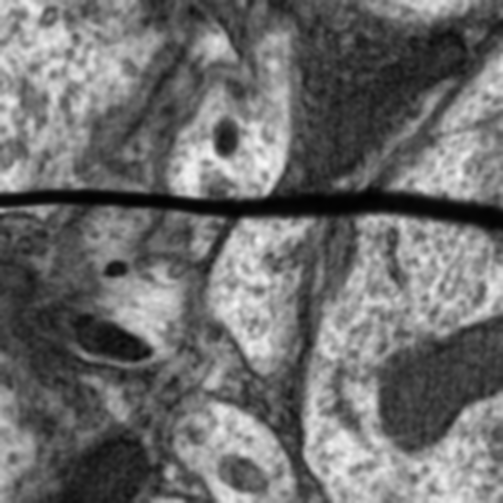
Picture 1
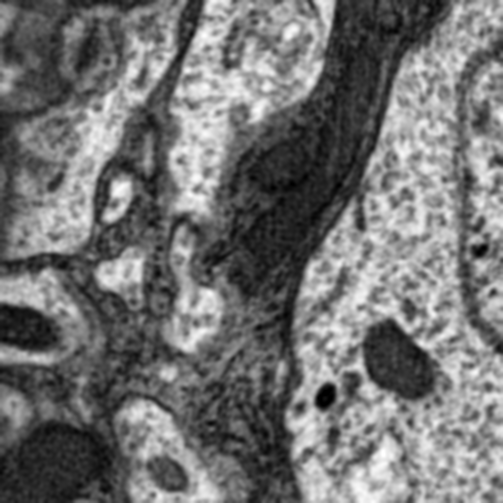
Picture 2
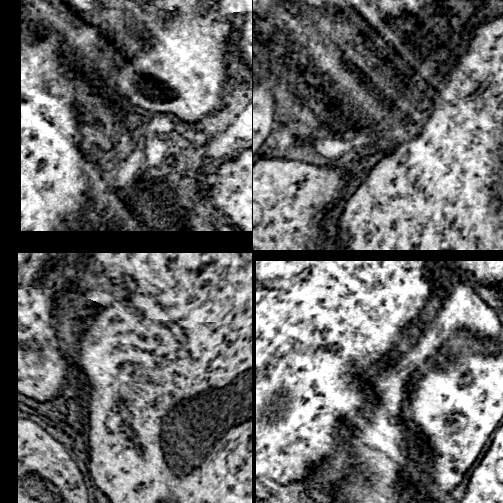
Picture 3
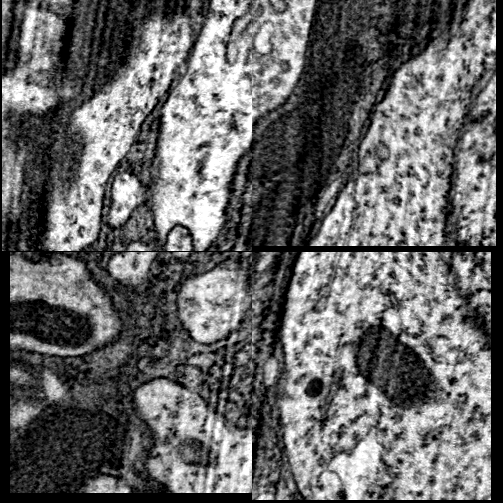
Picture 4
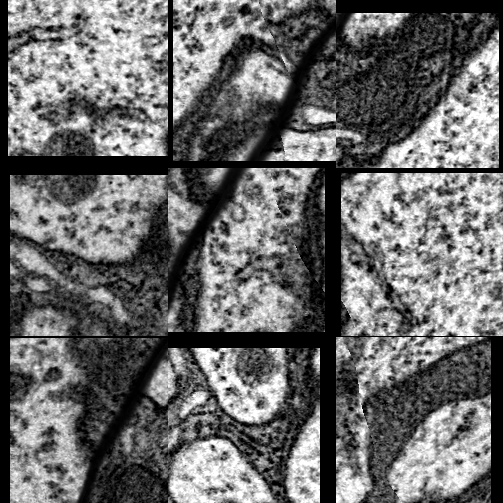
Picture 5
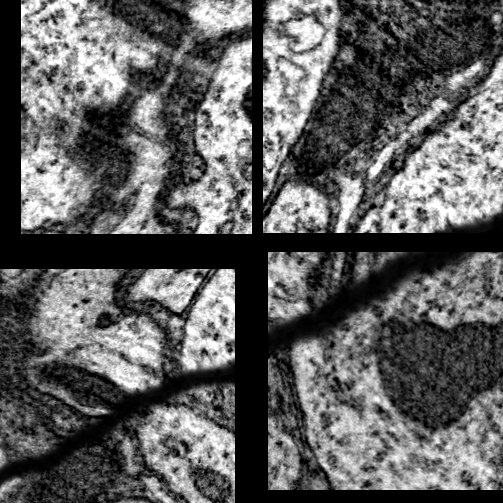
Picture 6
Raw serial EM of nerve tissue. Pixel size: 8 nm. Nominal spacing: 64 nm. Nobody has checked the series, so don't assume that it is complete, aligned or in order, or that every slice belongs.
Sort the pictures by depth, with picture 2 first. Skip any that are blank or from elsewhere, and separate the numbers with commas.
2, 4, 6, 1, 3, 5

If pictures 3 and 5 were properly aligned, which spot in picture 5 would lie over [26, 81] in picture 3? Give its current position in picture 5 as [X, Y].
[19, 375]

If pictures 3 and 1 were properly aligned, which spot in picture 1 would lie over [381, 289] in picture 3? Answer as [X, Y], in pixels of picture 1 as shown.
[135, 38]

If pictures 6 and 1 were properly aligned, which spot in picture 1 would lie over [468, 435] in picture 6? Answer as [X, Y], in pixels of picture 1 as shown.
[456, 444]

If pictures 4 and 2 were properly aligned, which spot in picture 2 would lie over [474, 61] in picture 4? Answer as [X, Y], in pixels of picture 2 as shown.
[459, 63]

